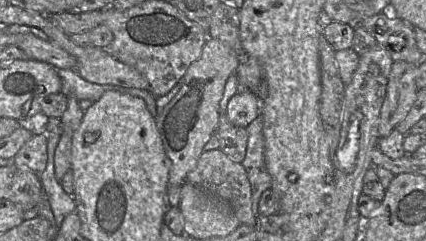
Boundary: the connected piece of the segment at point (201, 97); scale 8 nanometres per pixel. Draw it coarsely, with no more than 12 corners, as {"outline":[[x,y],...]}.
{"outline":[[208,38],[157,114],[182,186],[219,124],[241,57]]}

